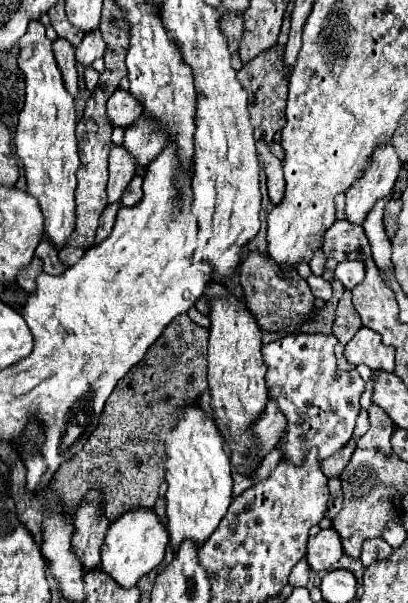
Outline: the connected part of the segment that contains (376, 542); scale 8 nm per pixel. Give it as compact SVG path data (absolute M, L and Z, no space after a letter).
M374 538L374 540L368 540L368 542L364 544L360 560L362 560L364 568L368 568L368 566L370 566L372 562L376 562L376 560L386 560L388 554L392 554L392 546L386 544L382 538Z

